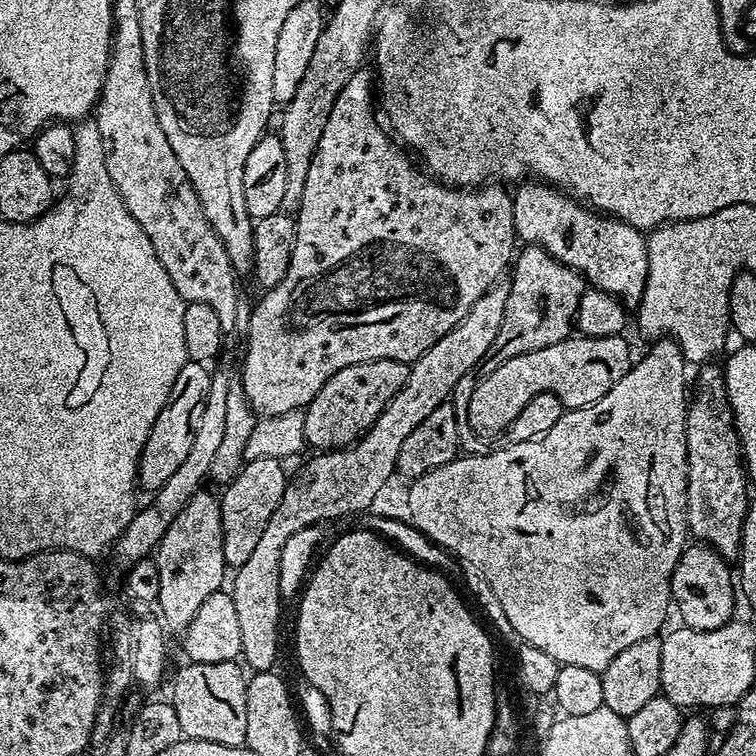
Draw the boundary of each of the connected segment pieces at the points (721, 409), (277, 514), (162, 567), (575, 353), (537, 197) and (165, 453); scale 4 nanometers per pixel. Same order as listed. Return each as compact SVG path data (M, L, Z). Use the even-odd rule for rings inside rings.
M709 362L699 369L700 377L694 380L694 395L688 406L686 422L686 448L688 450L688 530L697 536L701 545L713 548L718 555L732 562L740 555L740 539L744 533L744 519L748 513L750 481L740 450L740 437L732 423L732 409L728 407L728 395L724 389L724 369L719 363Z
M497 282L482 298L478 298L470 308L470 314L466 314L450 334L412 361L406 382L398 394L394 394L392 401L380 411L380 417L355 444L313 455L316 457L293 480L291 477L285 483L282 502L278 502L274 514L270 514L270 522L266 522L266 530L262 530L262 538L258 538L250 559L235 569L233 576L236 577L230 587L238 616L238 634L242 636L240 656L249 669L252 667L253 673L269 671L275 665L272 663L276 660L276 643L280 640L282 606L278 586L279 554L286 540L307 527L323 525L326 520L336 520L351 512L364 514L369 511L374 494L385 485L386 478L397 472L398 450L402 450L402 442L406 442L422 418L427 418L432 411L438 410L438 406L445 404L455 393L462 377L469 375L473 371L471 368L492 352L498 330L502 330L507 297L508 284Z
M208 490L194 493L182 514L170 522L170 530L162 539L154 553L158 566L158 612L169 629L184 629L198 614L198 606L210 598L210 594L221 591L226 573L222 554L222 522L220 502Z
M572 334L567 338L557 339L542 350L518 354L509 360L499 361L495 365L497 368L484 381L481 379L477 383L476 389L472 391L470 398L466 401L469 426L480 436L496 436L499 432L507 433L518 418L518 414L522 414L522 410L526 410L528 403L543 392L553 392L565 409L591 408L594 402L602 399L628 373L634 363L634 355L632 356L624 339L623 335L594 338L593 336Z
M524 182L512 196L512 213L514 214L514 230L517 237L525 245L535 246L548 252L560 264L572 268L581 277L585 276L591 287L599 292L609 292L618 296L625 306L639 305L646 290L648 277L648 246L645 233L639 228L623 224L613 216L605 216L583 204L571 196L552 187L547 182Z
M200 362L186 363L182 370L178 370L178 378L174 378L174 386L170 390L166 406L162 406L158 418L154 418L154 426L150 426L150 434L142 446L142 454L136 467L139 487L143 491L145 488L145 493L157 492L186 459L186 453L194 443L194 426L198 426L198 418L202 418L209 379L209 369Z

